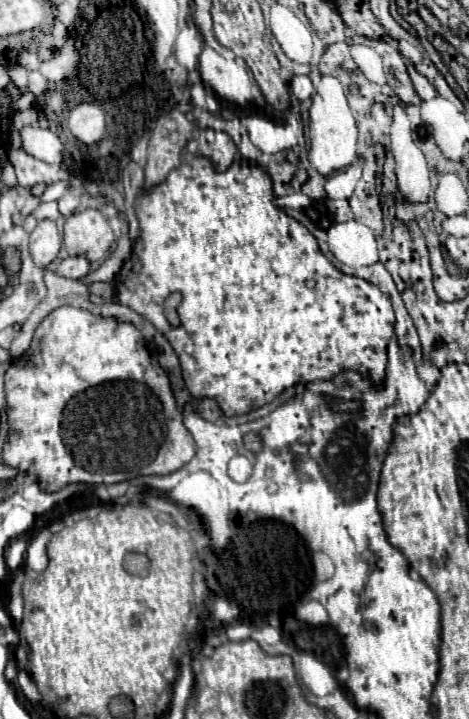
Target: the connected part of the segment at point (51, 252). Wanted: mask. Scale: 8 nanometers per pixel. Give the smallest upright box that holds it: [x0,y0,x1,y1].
[30,219,60,267]

